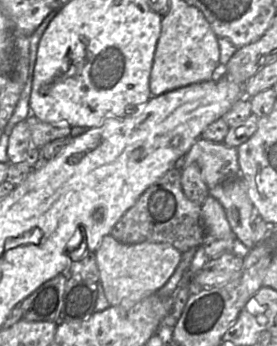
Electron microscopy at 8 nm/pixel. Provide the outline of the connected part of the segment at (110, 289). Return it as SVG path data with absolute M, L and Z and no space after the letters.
M105 235L95 251L99 280L110 306L134 304L154 294L174 273L182 253L168 243L124 244Z

